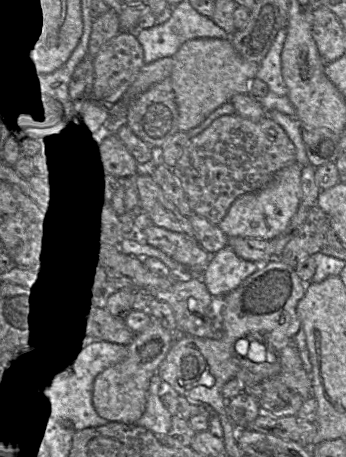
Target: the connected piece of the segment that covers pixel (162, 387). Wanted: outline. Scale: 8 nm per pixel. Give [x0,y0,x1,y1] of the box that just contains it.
[135,372,173,439]

